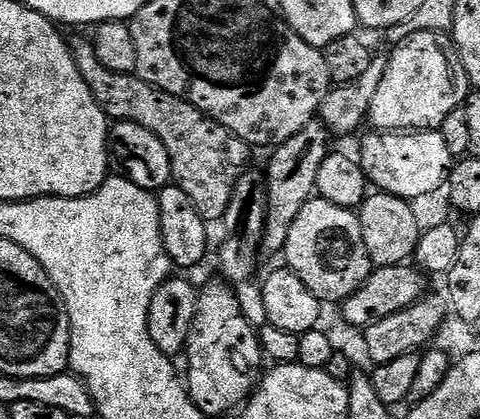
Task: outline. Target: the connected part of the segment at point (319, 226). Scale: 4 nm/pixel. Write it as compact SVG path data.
M313 197L302 213L294 217L294 225L290 225L290 237L286 237L282 255L288 258L287 266L300 278L302 285L306 285L306 289L310 289L310 293L314 293L314 297L324 305L343 304L374 270L362 237L359 214L319 197Z

